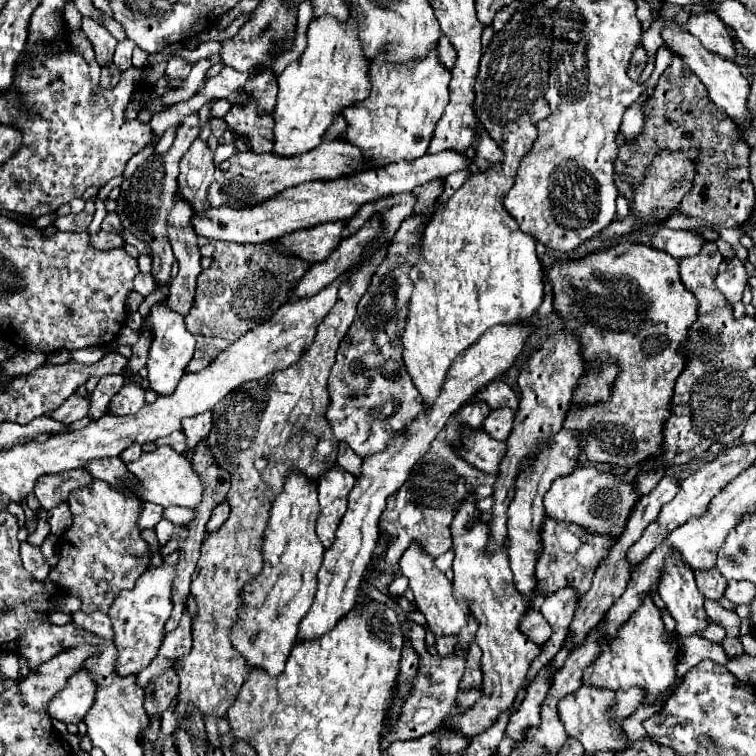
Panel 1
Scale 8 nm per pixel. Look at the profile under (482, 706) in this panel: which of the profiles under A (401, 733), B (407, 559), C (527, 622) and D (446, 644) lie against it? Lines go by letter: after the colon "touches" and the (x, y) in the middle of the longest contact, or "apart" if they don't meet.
A: touches (477, 625)
B: touches (459, 599)
C: touches (521, 631)
D: apart

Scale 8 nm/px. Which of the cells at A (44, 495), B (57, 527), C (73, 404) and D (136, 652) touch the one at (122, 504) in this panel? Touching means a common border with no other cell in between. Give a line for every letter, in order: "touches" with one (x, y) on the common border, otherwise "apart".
A: touches (78, 488)
B: touches (71, 518)
C: apart
D: touches (126, 589)

